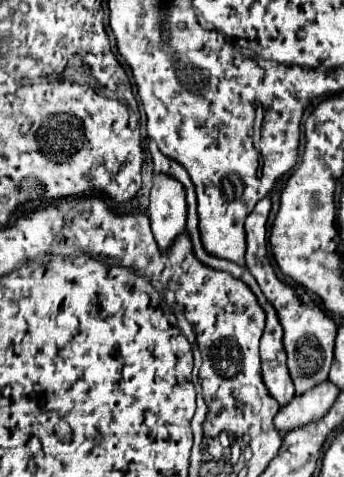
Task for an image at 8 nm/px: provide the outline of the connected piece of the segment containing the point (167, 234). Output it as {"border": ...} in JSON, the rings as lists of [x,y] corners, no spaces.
{"border":[[[155,176],[151,188],[149,220],[155,242],[161,250],[171,248],[175,238],[183,234],[187,222],[187,204],[183,186],[169,176]]]}

